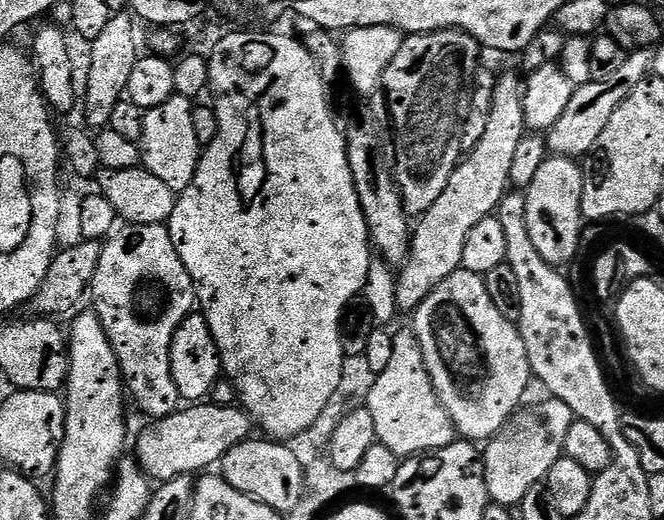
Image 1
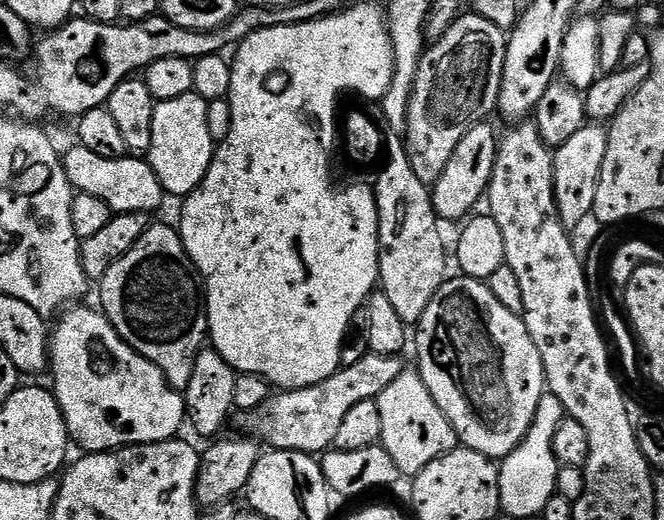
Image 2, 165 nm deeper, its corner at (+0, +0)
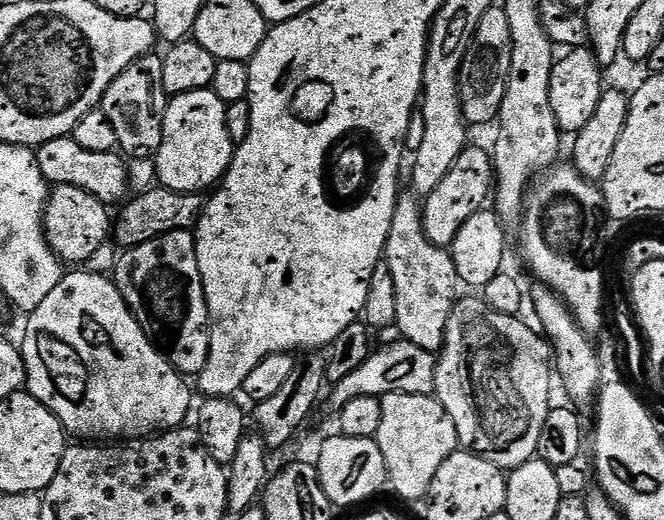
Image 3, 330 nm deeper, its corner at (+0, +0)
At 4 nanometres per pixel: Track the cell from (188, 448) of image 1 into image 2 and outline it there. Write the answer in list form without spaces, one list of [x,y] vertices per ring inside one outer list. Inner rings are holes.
[[[363,356],[354,362],[354,366],[341,368],[314,386],[269,395],[261,408],[243,413],[239,417],[240,424],[245,428],[245,433],[255,434],[264,444],[268,443],[269,449],[281,454],[323,454],[333,447],[334,437],[348,411],[357,402],[376,400],[382,390],[386,390],[386,386],[390,386],[390,382],[394,382],[394,378],[406,370],[406,364],[402,361],[400,356]]]

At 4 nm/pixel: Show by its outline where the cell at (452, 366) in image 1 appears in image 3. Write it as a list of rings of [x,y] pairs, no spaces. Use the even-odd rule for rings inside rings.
[[[461,295],[446,322],[444,345],[436,356],[435,397],[450,414],[456,427],[461,449],[494,462],[494,466],[513,470],[533,459],[538,453],[542,426],[554,407],[554,361],[552,345],[531,323],[523,324],[520,316],[498,314],[479,295]]]

